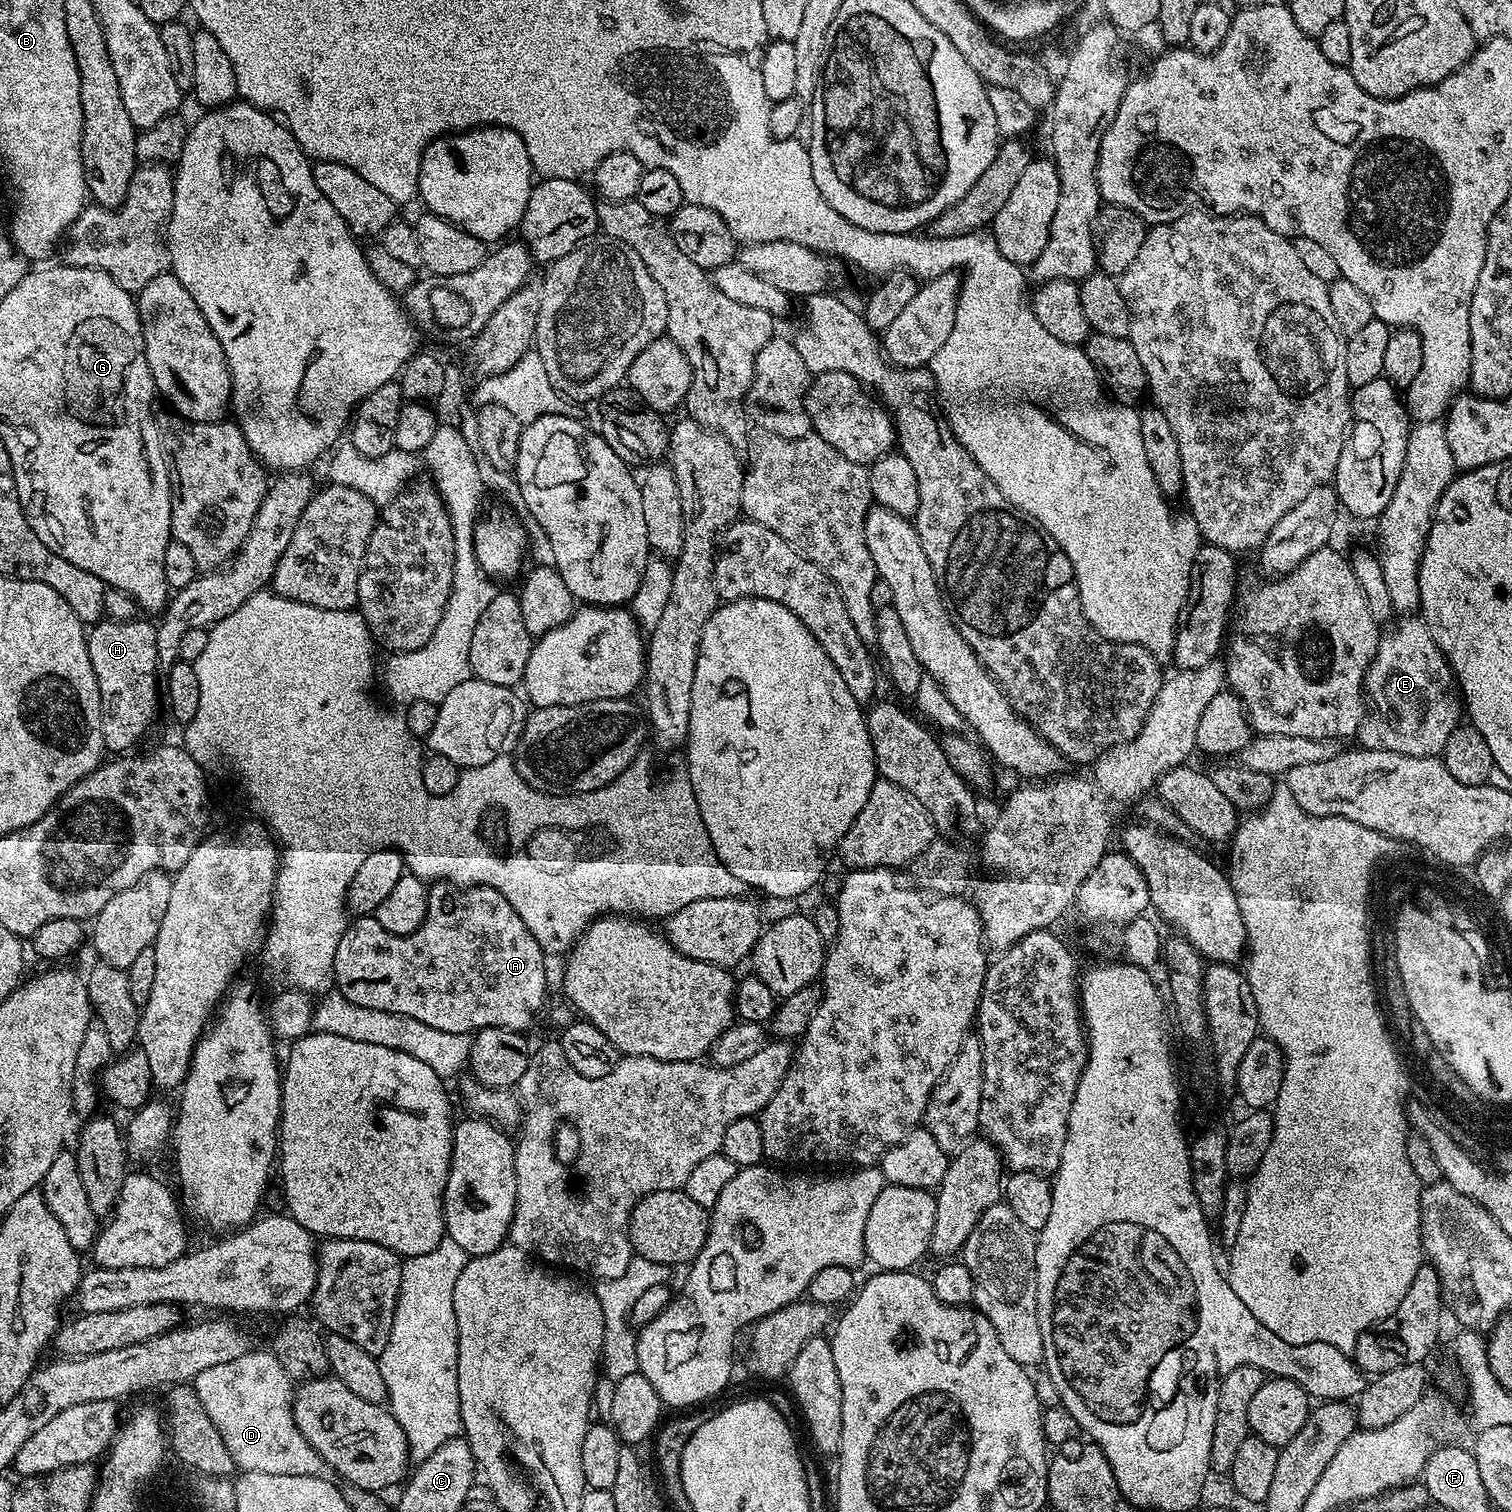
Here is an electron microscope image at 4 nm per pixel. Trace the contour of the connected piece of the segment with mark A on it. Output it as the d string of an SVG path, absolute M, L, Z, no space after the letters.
M436 882L428 890L426 918L422 922L422 926L410 933L409 936L395 936L390 934L390 930L382 930L375 915L356 916L342 934L342 942L338 942L338 950L334 950L332 978L335 991L349 1005L369 1008L370 1010L382 1010L399 1016L412 1016L416 1020L426 1022L426 1026L434 1026L436 1030L472 1034L482 1028L509 1028L515 1032L527 1033L528 1027L532 1024L532 1011L543 1002L544 995L548 992L548 976L544 973L544 959L546 959L544 949L530 934L530 930L526 930L526 926L520 915L517 914L514 905L498 889L487 886L461 886L447 882Z

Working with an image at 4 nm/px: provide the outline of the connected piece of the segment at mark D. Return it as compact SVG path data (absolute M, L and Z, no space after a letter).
M249 1350L234 1362L210 1366L196 1376L194 1387L241 1473L325 1475L324 1459L302 1438L302 1430L294 1422L294 1381L271 1350Z

